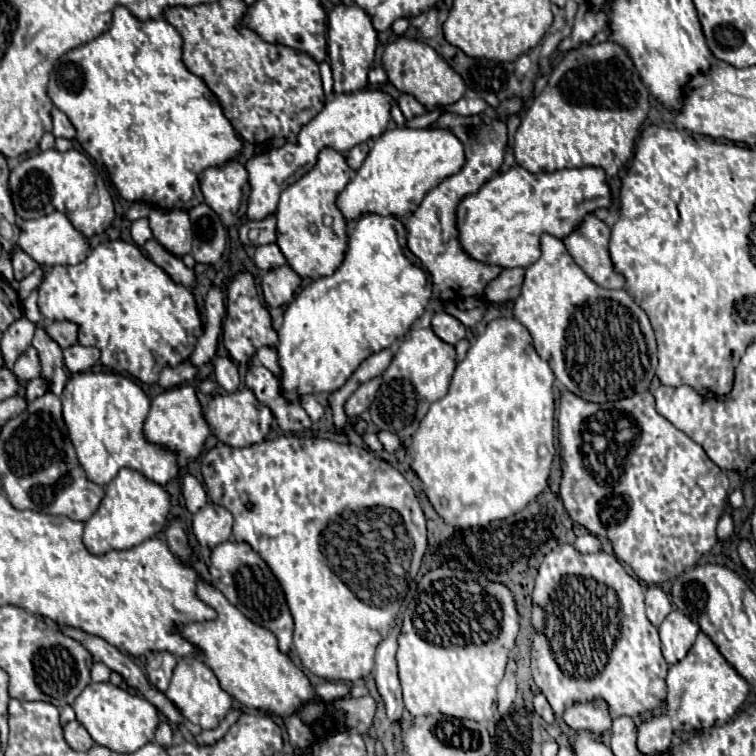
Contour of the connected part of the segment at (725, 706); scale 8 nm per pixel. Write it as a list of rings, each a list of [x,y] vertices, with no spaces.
[[[700,632],[694,646],[684,660],[672,664],[666,676],[668,686],[668,716],[676,730],[702,730],[726,724],[746,700],[750,686],[748,682],[726,662],[714,642]]]

